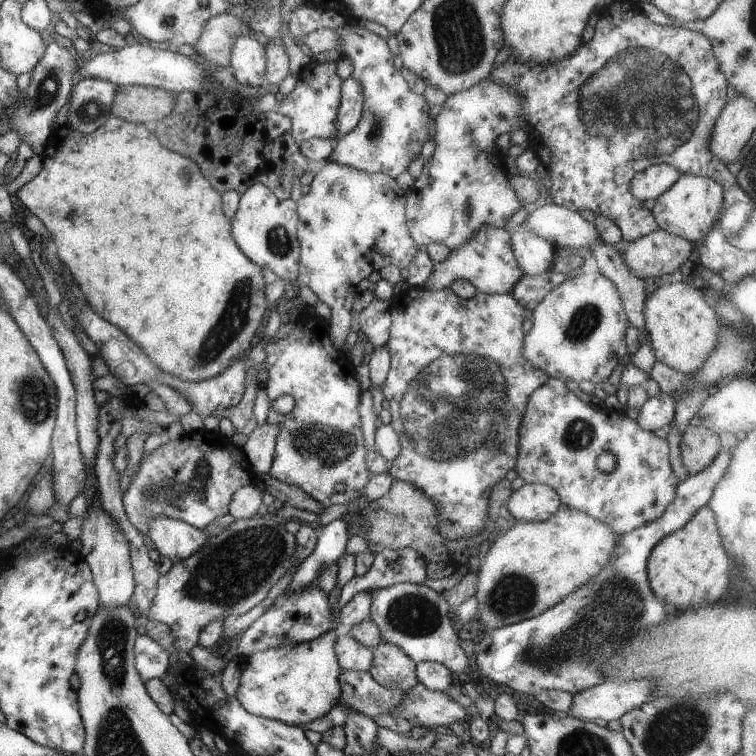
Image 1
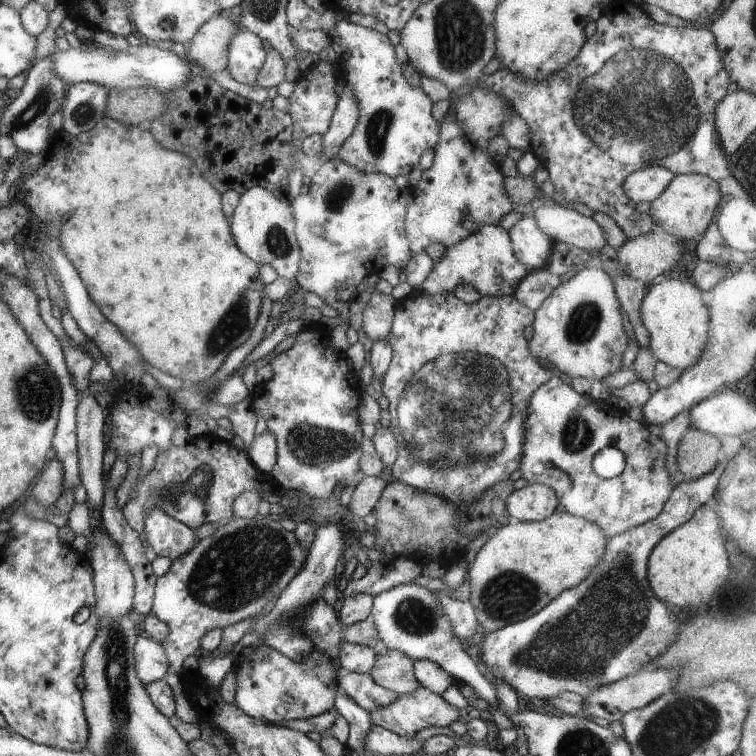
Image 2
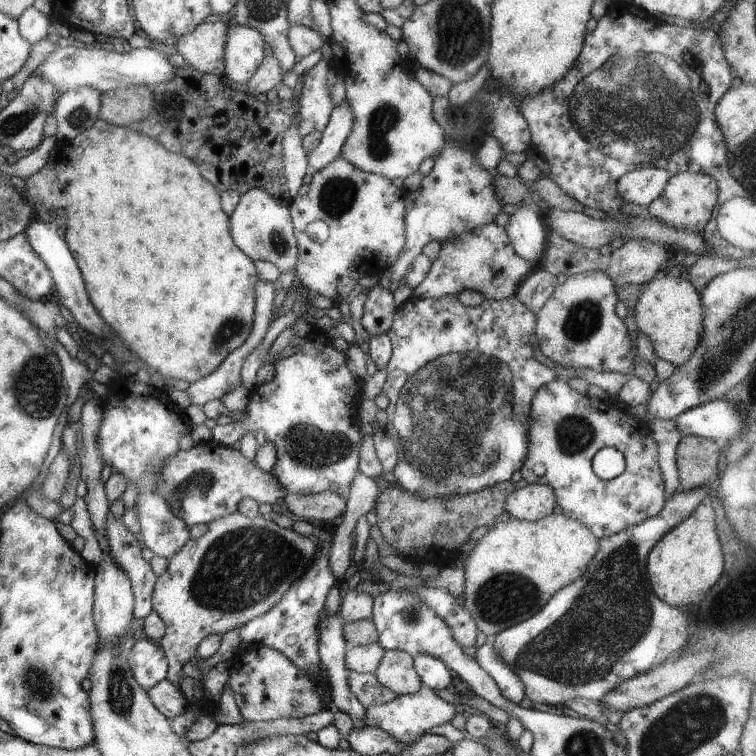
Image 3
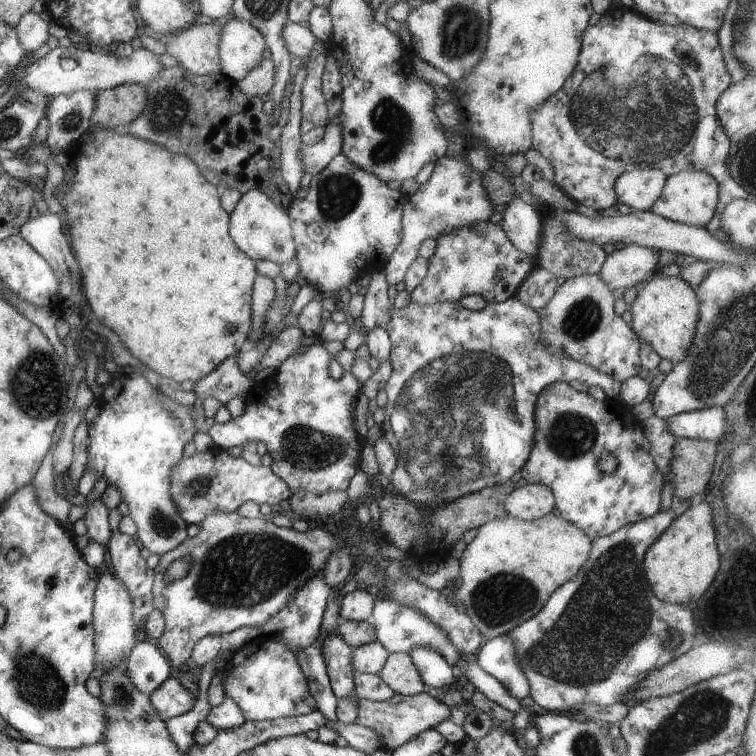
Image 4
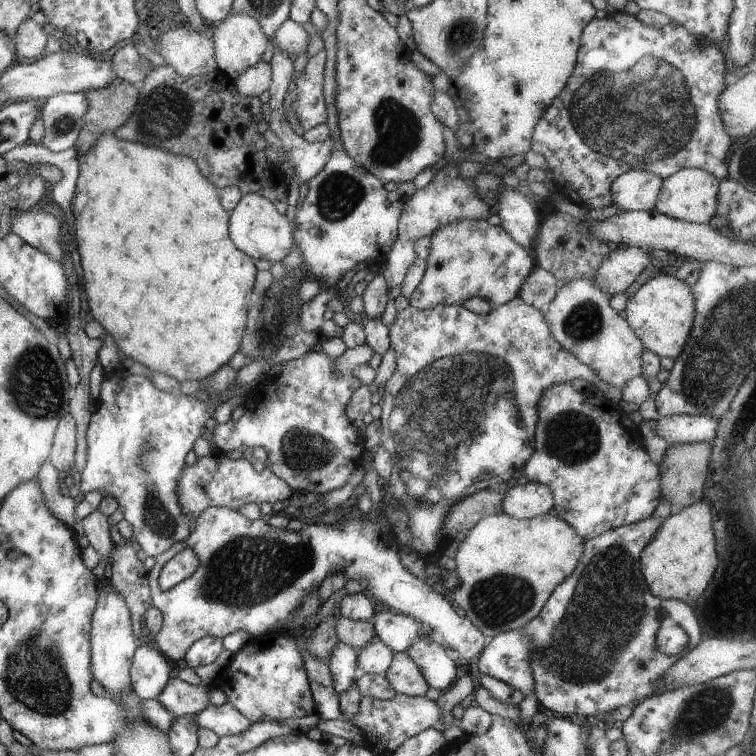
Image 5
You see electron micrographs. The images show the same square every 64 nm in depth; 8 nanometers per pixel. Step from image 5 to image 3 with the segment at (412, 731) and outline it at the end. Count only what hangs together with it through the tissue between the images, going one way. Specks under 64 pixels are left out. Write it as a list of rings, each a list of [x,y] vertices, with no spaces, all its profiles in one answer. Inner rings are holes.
[[[421,685],[414,693],[396,695],[389,702],[364,707],[364,719],[361,724],[380,728],[397,742],[408,745],[415,742],[420,735],[432,726],[449,722],[457,710],[458,708],[439,698],[434,690]]]

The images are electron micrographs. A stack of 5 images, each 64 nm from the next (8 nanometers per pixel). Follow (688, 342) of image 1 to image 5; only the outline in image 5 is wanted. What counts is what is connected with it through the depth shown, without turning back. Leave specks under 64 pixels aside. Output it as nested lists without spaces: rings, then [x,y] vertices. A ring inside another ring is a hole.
[[[673,275],[650,276],[641,287],[626,300],[625,320],[641,341],[645,351],[661,359],[673,360],[689,338],[694,319],[694,296],[690,286]]]

